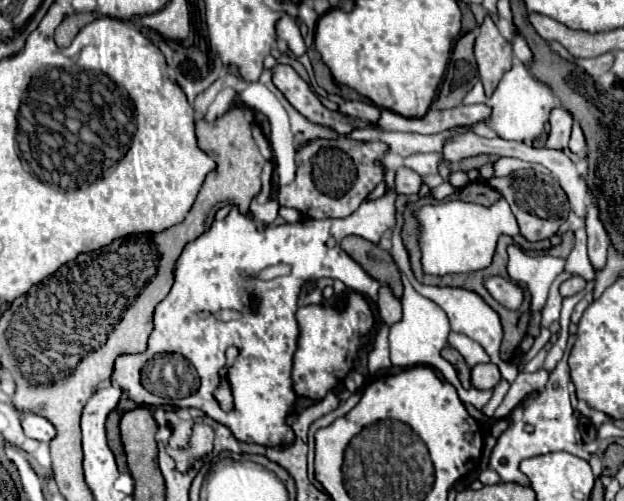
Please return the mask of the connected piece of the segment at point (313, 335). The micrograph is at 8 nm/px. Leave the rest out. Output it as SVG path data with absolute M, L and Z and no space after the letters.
M349 292L349 304L345 308L335 308L325 304L309 304L299 308L297 324L299 324L299 338L291 370L293 390L297 396L323 400L325 394L333 390L355 366L359 348L363 348L373 334L375 314L369 302L361 294Z

